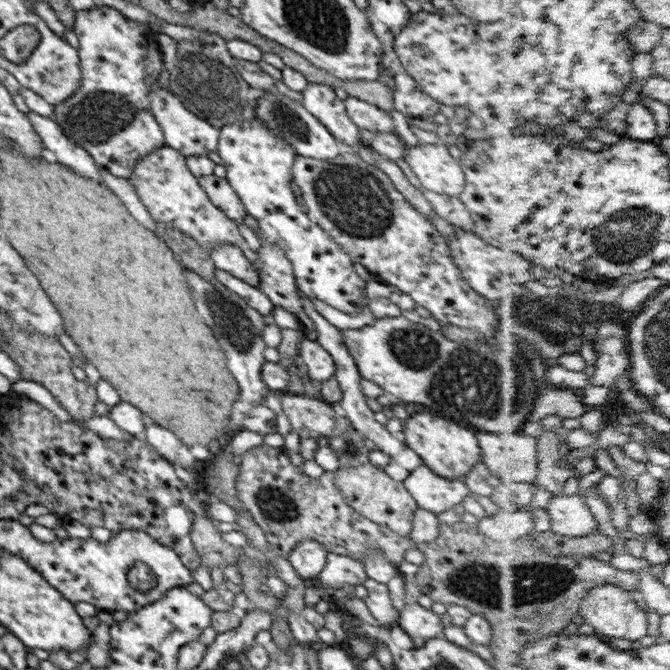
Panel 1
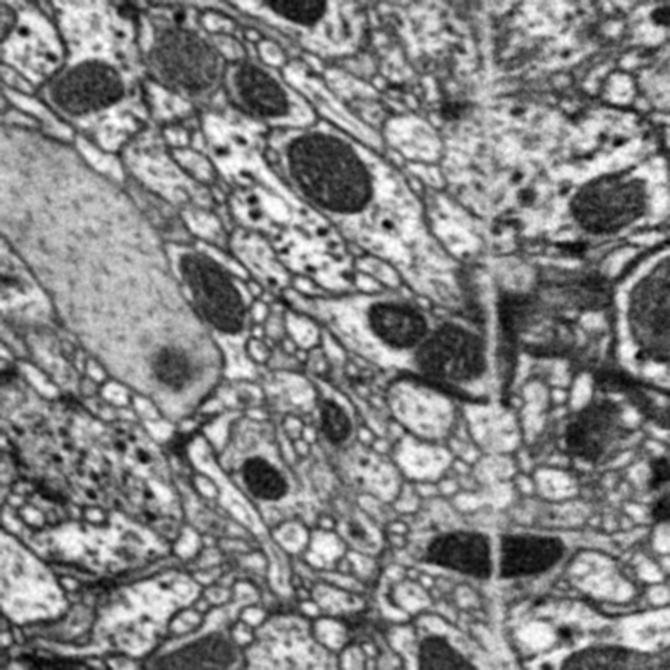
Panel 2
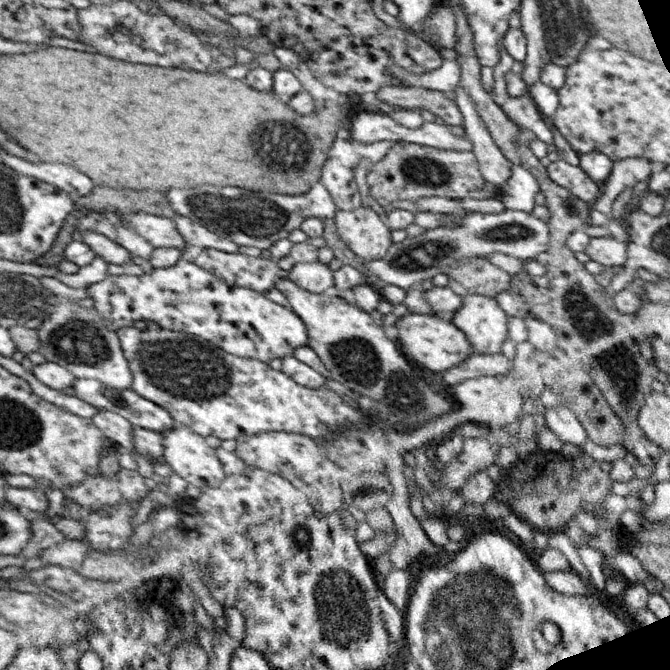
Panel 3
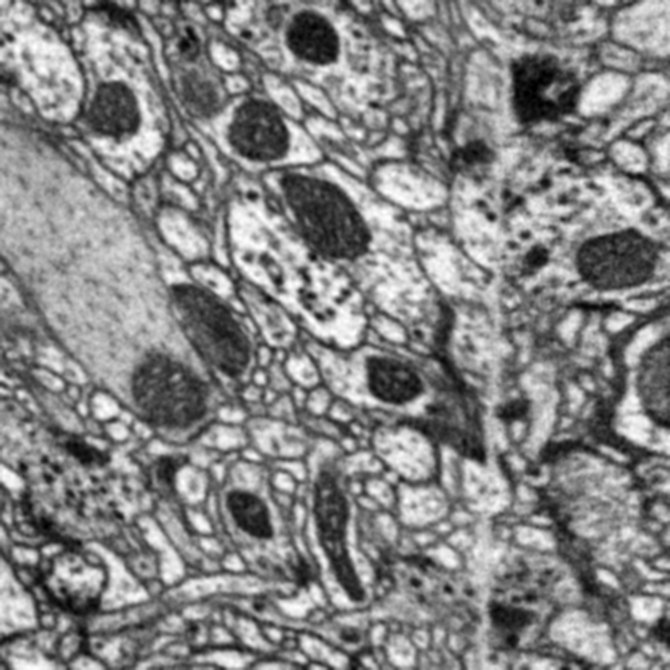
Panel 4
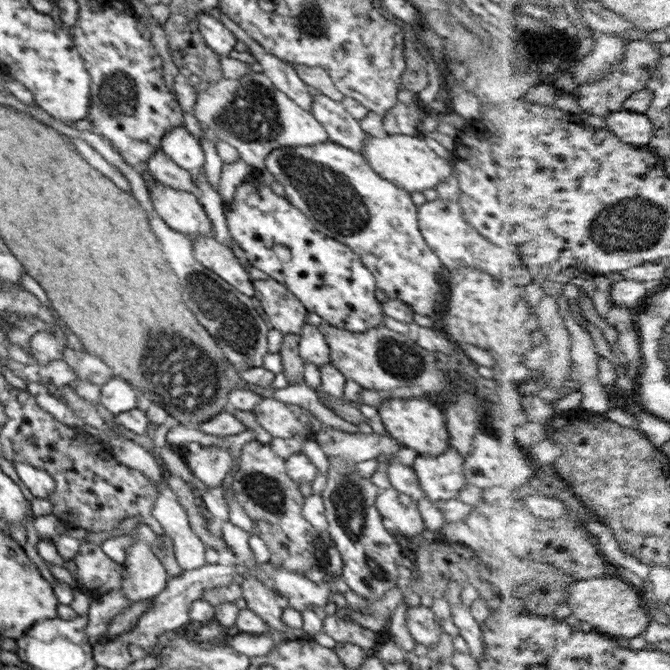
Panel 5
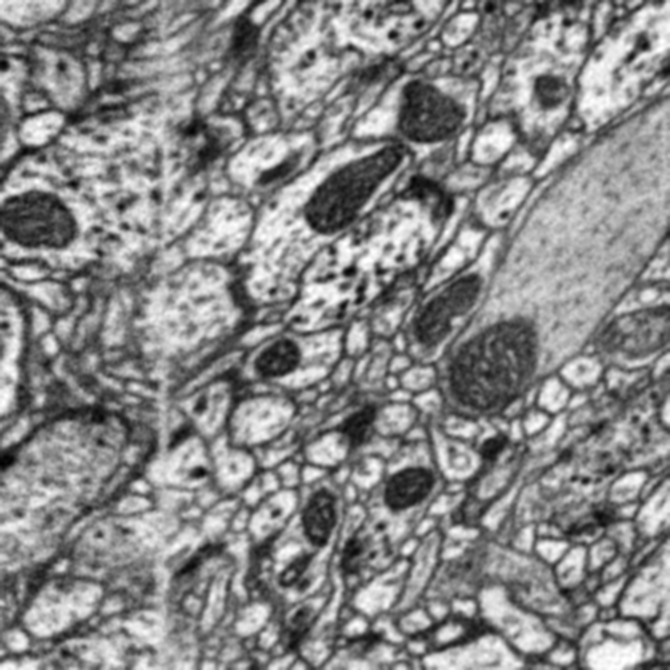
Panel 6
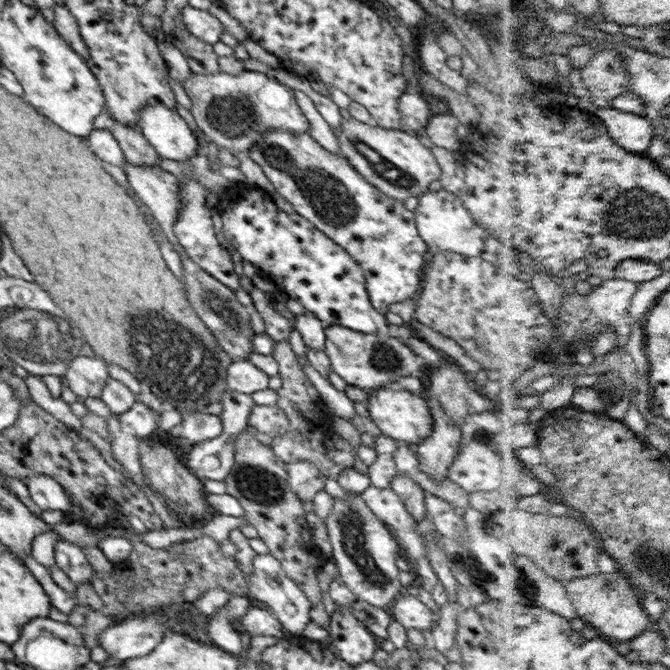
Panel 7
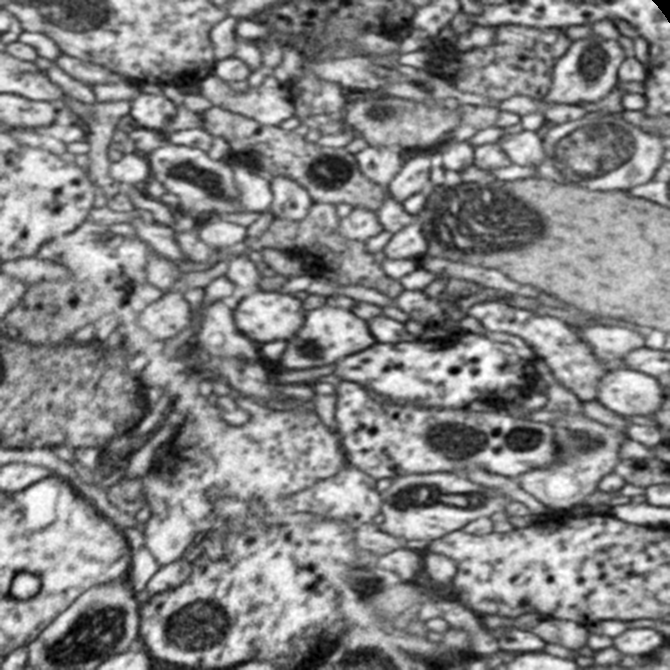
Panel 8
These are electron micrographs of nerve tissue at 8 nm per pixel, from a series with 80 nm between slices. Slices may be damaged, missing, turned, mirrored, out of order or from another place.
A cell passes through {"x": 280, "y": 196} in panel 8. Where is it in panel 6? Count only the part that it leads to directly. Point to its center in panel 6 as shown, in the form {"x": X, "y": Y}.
{"x": 366, "y": 473}

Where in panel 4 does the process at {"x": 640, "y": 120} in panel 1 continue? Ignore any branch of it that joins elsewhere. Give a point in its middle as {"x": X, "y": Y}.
{"x": 630, "y": 155}

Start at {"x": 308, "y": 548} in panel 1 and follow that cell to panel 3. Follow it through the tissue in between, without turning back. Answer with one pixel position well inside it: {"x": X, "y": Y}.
{"x": 495, "y": 169}

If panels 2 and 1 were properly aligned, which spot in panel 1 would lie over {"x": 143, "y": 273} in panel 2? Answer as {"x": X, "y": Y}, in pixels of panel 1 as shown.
{"x": 159, "y": 298}

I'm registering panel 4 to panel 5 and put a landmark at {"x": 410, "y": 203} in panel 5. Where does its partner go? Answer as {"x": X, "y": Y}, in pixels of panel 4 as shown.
{"x": 403, "y": 225}

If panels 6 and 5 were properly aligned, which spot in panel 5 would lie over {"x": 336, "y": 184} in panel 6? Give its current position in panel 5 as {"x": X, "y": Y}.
{"x": 333, "y": 184}

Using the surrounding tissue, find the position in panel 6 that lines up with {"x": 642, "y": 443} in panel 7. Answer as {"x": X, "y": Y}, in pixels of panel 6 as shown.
{"x": 27, "y": 443}

